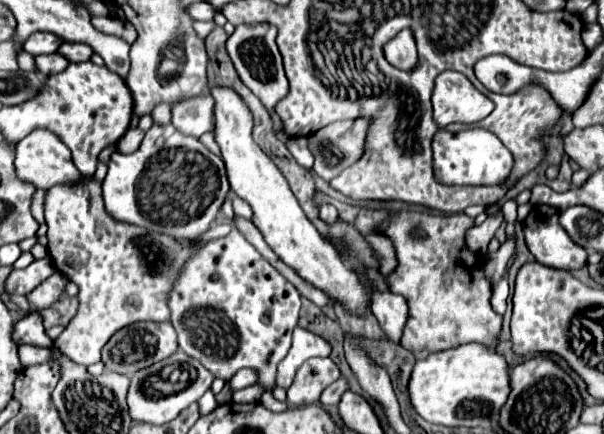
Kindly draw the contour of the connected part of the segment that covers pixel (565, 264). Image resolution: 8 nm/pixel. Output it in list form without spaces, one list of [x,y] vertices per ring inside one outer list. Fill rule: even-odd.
[[[534,206],[522,226],[526,244],[540,264],[556,270],[580,270],[588,264],[586,250],[570,242],[568,234],[558,224],[556,208]]]

